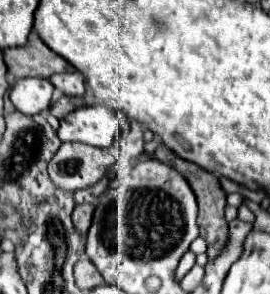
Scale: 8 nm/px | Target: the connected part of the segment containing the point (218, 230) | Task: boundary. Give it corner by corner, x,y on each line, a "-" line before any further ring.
163,143
159,145
159,149
155,151
155,159
161,161
161,163
169,163
173,169
177,169
191,185
195,197
197,197
197,203
199,203
199,217
197,217
197,223
199,223
199,229
201,229
201,237
207,241
207,257
213,261
217,259
217,255
223,253
223,249
227,247
229,243
229,229
227,229
227,221
223,217
223,209
225,209
225,191
219,183
219,175
213,175
205,169
201,169
199,165
191,163
191,161
185,161
181,157
177,157
171,149
167,149

